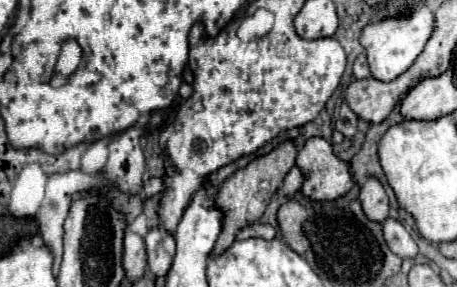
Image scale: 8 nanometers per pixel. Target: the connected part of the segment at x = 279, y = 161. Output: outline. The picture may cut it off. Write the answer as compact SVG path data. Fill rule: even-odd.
M292 141L280 143L276 149L272 149L270 153L252 159L244 169L238 169L234 175L230 175L218 189L216 195L216 205L224 211L224 229L214 245L214 253L220 255L224 253L236 239L236 233L248 225L252 225L256 219L260 219L272 199L272 195L278 191L278 187L282 185L286 173L292 169L294 161L296 161L296 145Z

